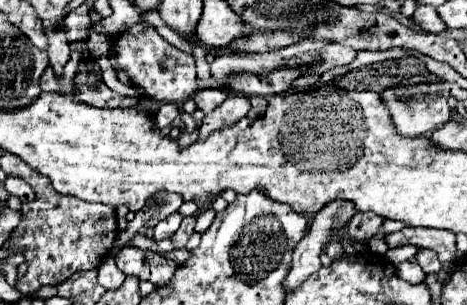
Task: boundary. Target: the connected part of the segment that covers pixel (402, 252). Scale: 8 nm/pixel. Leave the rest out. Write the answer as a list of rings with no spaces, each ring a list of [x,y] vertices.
[[[414,245],[394,247],[394,249],[388,249],[386,259],[396,265],[396,263],[402,263],[412,259],[412,257],[416,257],[418,251],[420,251],[420,247],[414,247]]]

